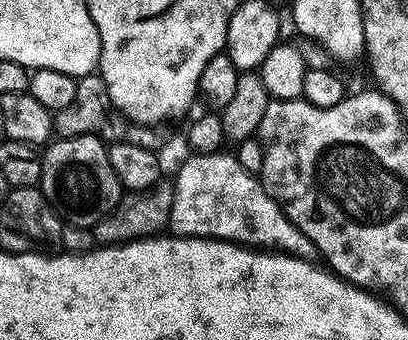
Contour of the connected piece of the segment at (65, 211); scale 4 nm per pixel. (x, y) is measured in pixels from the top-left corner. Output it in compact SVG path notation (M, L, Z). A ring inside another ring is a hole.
M64 135L42 148L43 168L38 188L55 206L60 216L72 226L94 228L95 224L100 223L123 200L123 182L119 180L117 173L113 173L113 165L109 165L108 144L102 143L103 141L98 135Z

